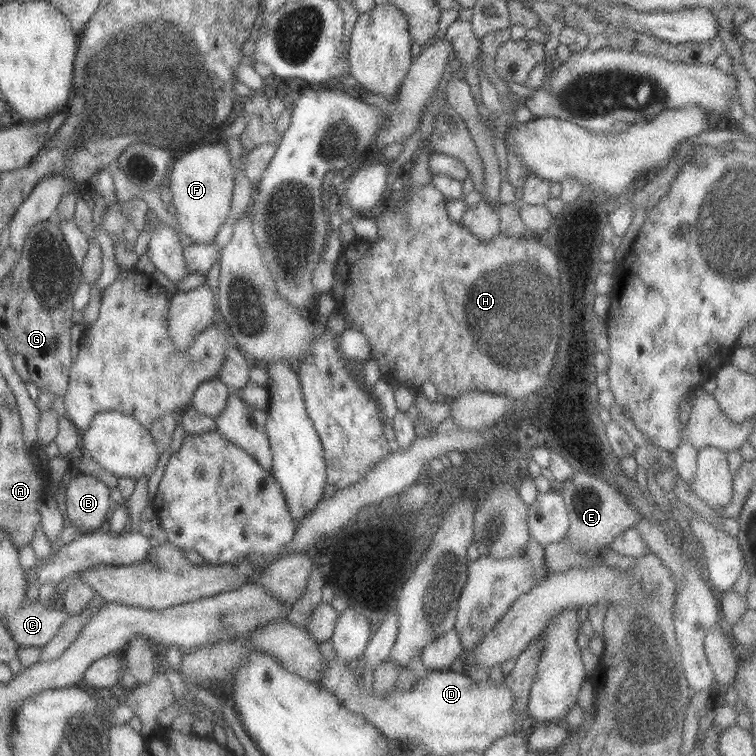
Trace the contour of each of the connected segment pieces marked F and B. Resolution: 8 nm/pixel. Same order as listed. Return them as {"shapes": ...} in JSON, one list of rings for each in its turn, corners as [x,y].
{"shapes":[[[[223,142],[201,146],[187,152],[174,154],[168,172],[168,188],[171,204],[175,208],[173,216],[177,228],[192,244],[209,245],[223,221],[227,219],[229,203],[234,185],[234,168],[230,163],[226,145]]],[[[77,474],[68,479],[65,488],[65,516],[71,524],[70,533],[91,534],[105,527],[113,508],[109,490],[91,475]]]]}

